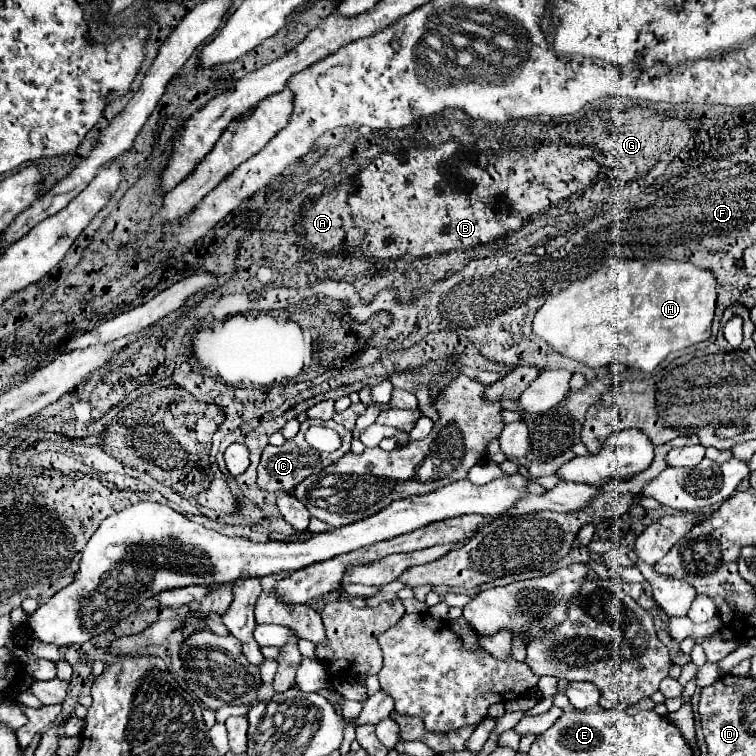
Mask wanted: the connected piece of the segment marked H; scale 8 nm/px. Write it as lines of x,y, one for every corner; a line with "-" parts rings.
617,256
607,258
603,268
595,270
591,276
569,284
557,294
549,294
545,304
537,310
533,332
557,352
593,368
623,362
625,366
639,368
641,372
653,372
671,352
699,344
711,336
715,300
715,276
707,268
667,258
629,260

